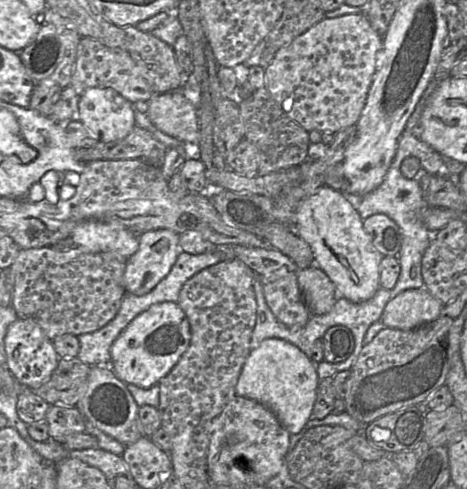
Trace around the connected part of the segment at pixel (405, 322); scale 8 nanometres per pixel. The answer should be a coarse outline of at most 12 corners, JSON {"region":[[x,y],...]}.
{"region":[[425,288],[386,304],[386,327],[412,330],[436,320],[444,304]]}

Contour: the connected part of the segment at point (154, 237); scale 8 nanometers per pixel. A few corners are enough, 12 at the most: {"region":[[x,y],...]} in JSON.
{"region":[[143,232],[126,264],[126,292],[149,293],[170,272],[179,234]]}

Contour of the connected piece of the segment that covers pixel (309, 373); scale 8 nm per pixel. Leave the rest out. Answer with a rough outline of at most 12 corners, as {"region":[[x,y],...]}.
{"region":[[283,339],[250,351],[235,391],[292,435],[311,418],[316,364]]}

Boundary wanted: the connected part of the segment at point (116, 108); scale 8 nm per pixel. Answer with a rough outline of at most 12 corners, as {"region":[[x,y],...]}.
{"region":[[88,88],[77,117],[101,142],[127,137],[134,105],[112,88]]}

